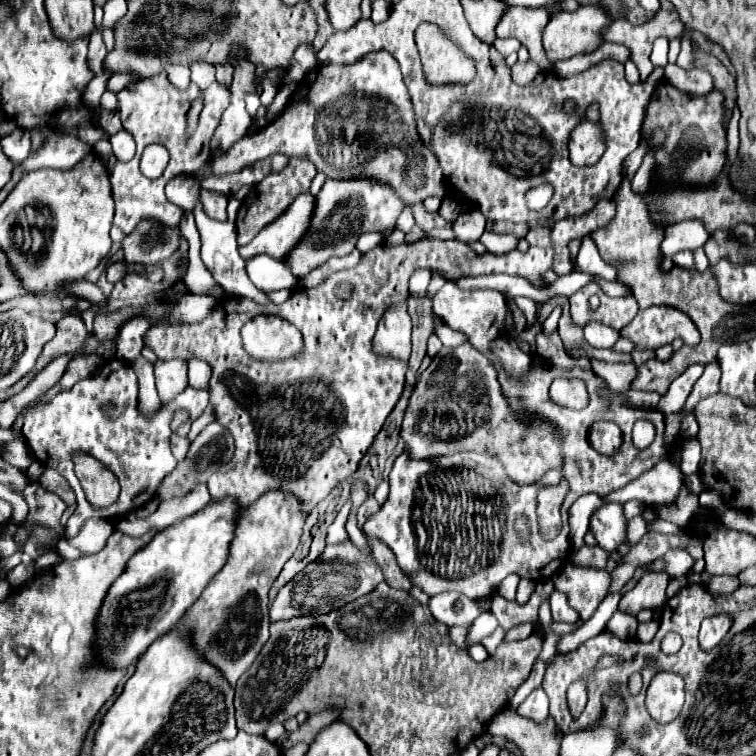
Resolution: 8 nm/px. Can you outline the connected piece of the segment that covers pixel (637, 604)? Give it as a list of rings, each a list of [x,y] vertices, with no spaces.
[[[643,574],[641,580],[635,584],[635,588],[631,588],[625,594],[618,605],[618,609],[627,612],[631,616],[637,616],[641,610],[653,610],[665,604],[667,590],[669,584],[669,574]]]

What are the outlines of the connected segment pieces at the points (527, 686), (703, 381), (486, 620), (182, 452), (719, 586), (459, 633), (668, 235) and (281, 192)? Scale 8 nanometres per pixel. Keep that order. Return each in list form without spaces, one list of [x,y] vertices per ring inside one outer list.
[[[537,659],[527,680],[518,688],[514,696],[510,699],[508,708],[517,709],[527,696],[542,684],[545,672],[545,661]]]
[[[711,362],[711,364],[707,364],[703,376],[701,376],[701,378],[697,380],[697,384],[693,386],[693,392],[689,394],[689,400],[687,400],[687,404],[685,404],[685,410],[691,412],[693,406],[695,406],[701,398],[711,396],[711,394],[715,394],[715,392],[719,392],[719,366],[717,366],[717,362]]]
[[[491,612],[481,614],[481,616],[473,622],[473,626],[471,626],[471,632],[469,632],[469,644],[477,644],[477,642],[483,640],[485,636],[493,634],[493,630],[495,630],[497,626],[499,626],[499,622],[497,622],[497,618],[495,618]]]
[[[173,436],[171,438],[171,450],[177,462],[185,460],[185,456],[189,452],[189,444],[191,444],[189,438],[181,438],[181,436]]]
[[[713,576],[705,589],[714,596],[729,594],[740,586],[740,581],[736,576]]]
[[[462,627],[462,629],[452,628],[449,630],[449,637],[451,638],[451,642],[463,649],[467,648],[466,635],[467,629],[465,627]]]
[[[687,220],[675,226],[669,226],[665,230],[661,252],[671,258],[673,254],[681,250],[697,250],[703,248],[703,244],[709,240],[709,232],[703,228],[699,220]]]
[[[291,158],[289,164],[281,172],[271,174],[263,182],[255,184],[251,188],[251,192],[247,194],[247,198],[243,200],[243,206],[239,208],[239,216],[237,216],[237,244],[239,246],[249,244],[267,224],[275,222],[299,194],[309,192],[309,186],[311,186],[311,180],[315,178],[315,174],[317,174],[317,170],[315,170],[313,162],[303,160],[303,158]]]

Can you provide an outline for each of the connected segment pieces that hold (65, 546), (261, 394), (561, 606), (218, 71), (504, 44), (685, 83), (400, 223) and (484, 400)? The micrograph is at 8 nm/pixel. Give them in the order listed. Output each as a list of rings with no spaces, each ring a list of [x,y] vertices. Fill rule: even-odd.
[[[66,540],[59,541],[56,551],[61,557],[67,560],[77,560],[84,555],[79,549],[69,544]]]
[[[425,238],[413,244],[399,244],[399,246],[387,246],[377,244],[373,250],[365,252],[361,256],[361,262],[355,268],[341,270],[331,274],[327,280],[323,280],[315,288],[299,288],[293,290],[291,298],[283,302],[281,306],[259,306],[253,300],[245,296],[231,296],[219,300],[211,314],[197,322],[197,324],[185,324],[185,326],[153,326],[145,334],[145,344],[157,354],[161,360],[169,358],[201,358],[209,362],[213,368],[209,394],[211,404],[217,412],[217,422],[223,422],[223,426],[233,434],[235,438],[235,458],[231,458],[221,470],[217,470],[209,480],[209,492],[213,500],[235,496],[239,502],[239,514],[255,502],[265,490],[277,488],[277,490],[289,490],[291,494],[297,494],[305,502],[305,510],[309,512],[317,502],[321,502],[341,480],[355,474],[359,460],[369,450],[371,442],[375,440],[377,432],[383,428],[383,422],[395,408],[397,400],[401,398],[403,386],[405,386],[405,372],[407,362],[401,362],[397,358],[383,358],[373,352],[373,336],[377,330],[377,324],[381,320],[381,314],[385,312],[385,306],[389,302],[405,302],[409,296],[407,284],[409,276],[419,268],[429,268],[431,272],[441,272],[447,280],[459,278],[459,276],[479,276],[479,274],[511,274],[511,276],[523,276],[533,286],[543,288],[541,276],[553,266],[553,248],[529,248],[529,252],[511,250],[507,254],[477,254],[467,244],[459,240],[433,240]],[[347,282],[353,288],[353,294],[349,300],[337,300],[335,288]],[[259,314],[281,314],[299,328],[303,334],[303,350],[301,354],[277,360],[277,362],[261,362],[251,358],[241,342],[241,328],[245,322]]]
[[[563,594],[563,600],[549,601],[552,619],[555,622],[577,622],[579,620],[579,614],[577,610],[573,610],[569,604],[567,604],[567,596]]]
[[[215,64],[215,78],[223,86],[231,86],[231,66],[229,64]]]
[[[505,38],[505,40],[495,40],[493,42],[493,46],[497,48],[497,50],[501,50],[501,54],[507,58],[511,52],[517,52],[519,48],[521,48],[521,44],[517,42],[517,40],[513,40],[513,38]]]
[[[677,64],[665,66],[665,78],[669,84],[673,84],[677,90],[693,96],[705,96],[713,90],[713,78],[709,72],[701,68],[693,70],[681,70]]]
[[[405,206],[405,208],[403,208],[403,212],[401,212],[401,216],[397,218],[397,228],[399,228],[399,230],[403,230],[403,232],[409,232],[413,224],[415,224],[415,220],[413,220],[411,208],[409,208],[409,206]]]
[[[465,342],[457,348],[443,348],[431,360],[411,394],[401,434],[413,458],[457,452],[489,454],[497,456],[505,464],[507,474],[517,484],[531,484],[537,482],[547,470],[563,464],[559,454],[561,438],[549,424],[543,424],[531,430],[527,438],[521,438],[525,430],[521,422],[523,414],[515,414],[501,394],[495,366],[491,366],[485,354]]]

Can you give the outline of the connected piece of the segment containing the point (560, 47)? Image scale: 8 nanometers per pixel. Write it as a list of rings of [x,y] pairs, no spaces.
[[[579,6],[575,12],[561,12],[555,14],[549,24],[543,30],[543,48],[547,52],[549,62],[557,62],[557,60],[567,60],[575,54],[587,54],[587,52],[595,52],[601,46],[601,38],[599,32],[609,26],[611,18],[599,8],[599,6]]]

